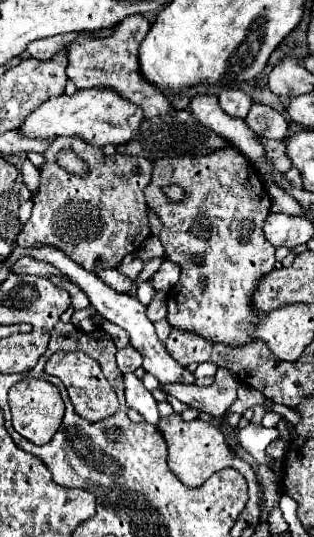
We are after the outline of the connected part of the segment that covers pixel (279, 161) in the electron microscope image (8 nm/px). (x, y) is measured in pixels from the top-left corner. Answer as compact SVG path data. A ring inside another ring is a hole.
M259 137L259 141L263 143L267 157L271 157L271 165L275 165L275 169L279 169L283 173L291 169L291 161L285 155L285 141L271 141L271 139L263 139L263 137Z

